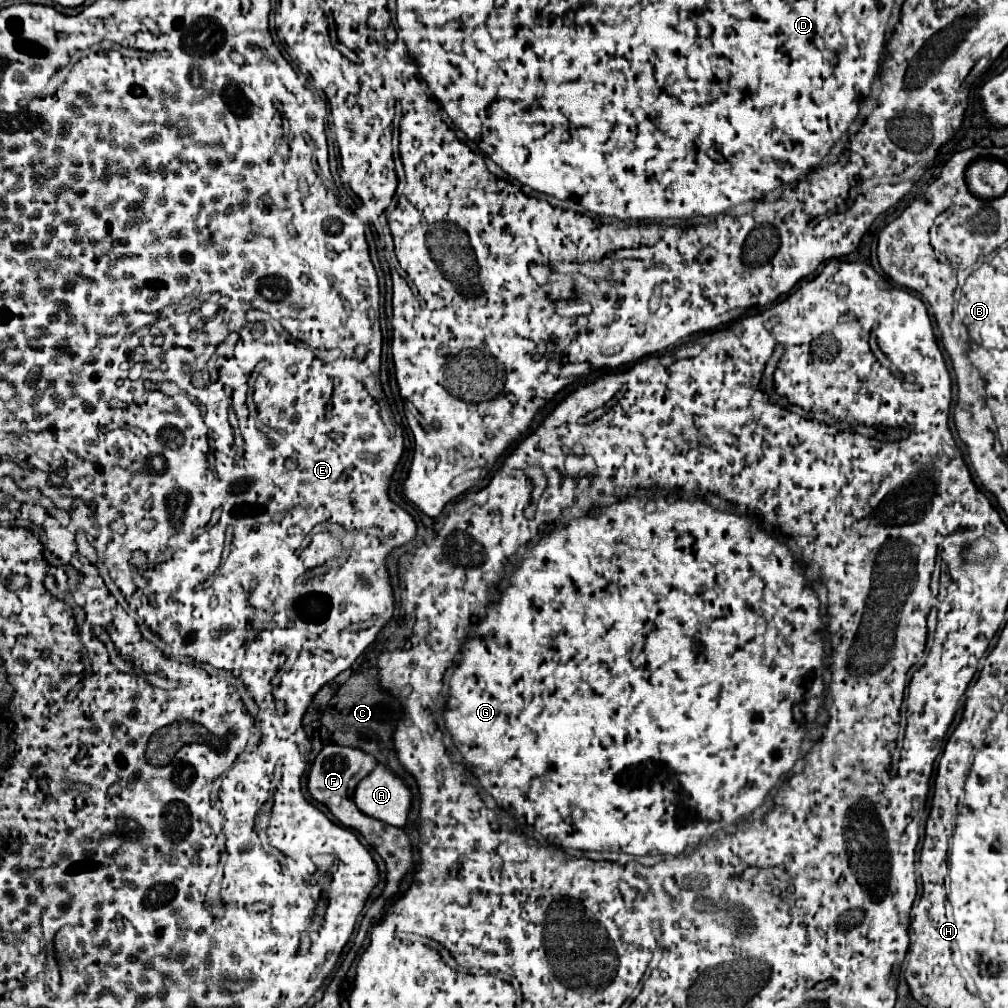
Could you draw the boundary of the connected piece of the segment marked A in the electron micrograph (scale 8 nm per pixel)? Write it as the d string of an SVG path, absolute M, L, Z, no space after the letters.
M379 764L359 782L353 800L367 816L393 826L405 826L413 806L413 792L391 768Z

